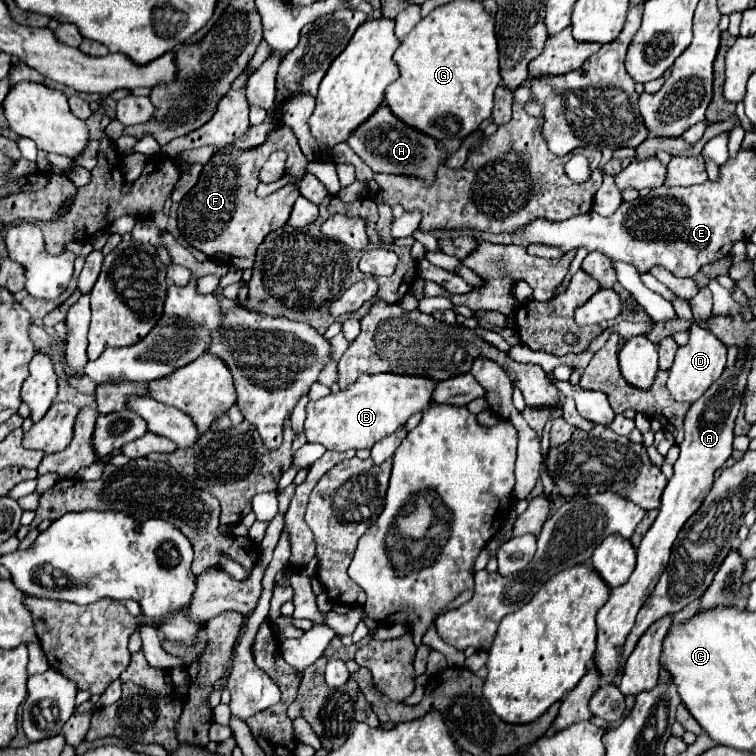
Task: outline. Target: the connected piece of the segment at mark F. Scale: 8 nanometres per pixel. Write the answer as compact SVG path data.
M280 126L280 130L276 130L276 134L272 134L272 138L268 138L268 142L264 142L264 146L258 146L256 150L244 152L228 144L212 156L212 160L204 166L198 184L182 198L178 206L178 228L190 246L204 252L212 260L220 260L240 270L254 266L256 248L272 230L286 224L292 206L300 196L296 194L294 184L288 184L286 188L266 198L258 198L254 194L258 186L260 166L274 150L284 150L288 154L286 174L292 174L298 180L304 178L304 166L308 164L308 160L302 154L298 140L288 126Z

